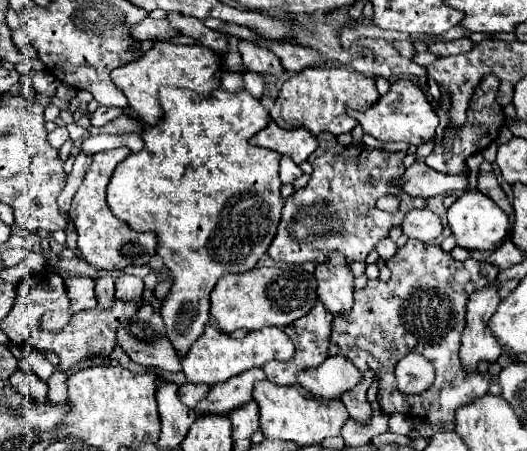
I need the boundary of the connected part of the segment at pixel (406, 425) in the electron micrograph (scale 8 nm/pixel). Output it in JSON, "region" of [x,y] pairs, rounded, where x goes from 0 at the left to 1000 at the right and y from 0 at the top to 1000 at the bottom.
{"region":[[[742,918],[738,927],[738,953],[750,962],[776,962],[784,953],[784,936],[769,918]]]}

